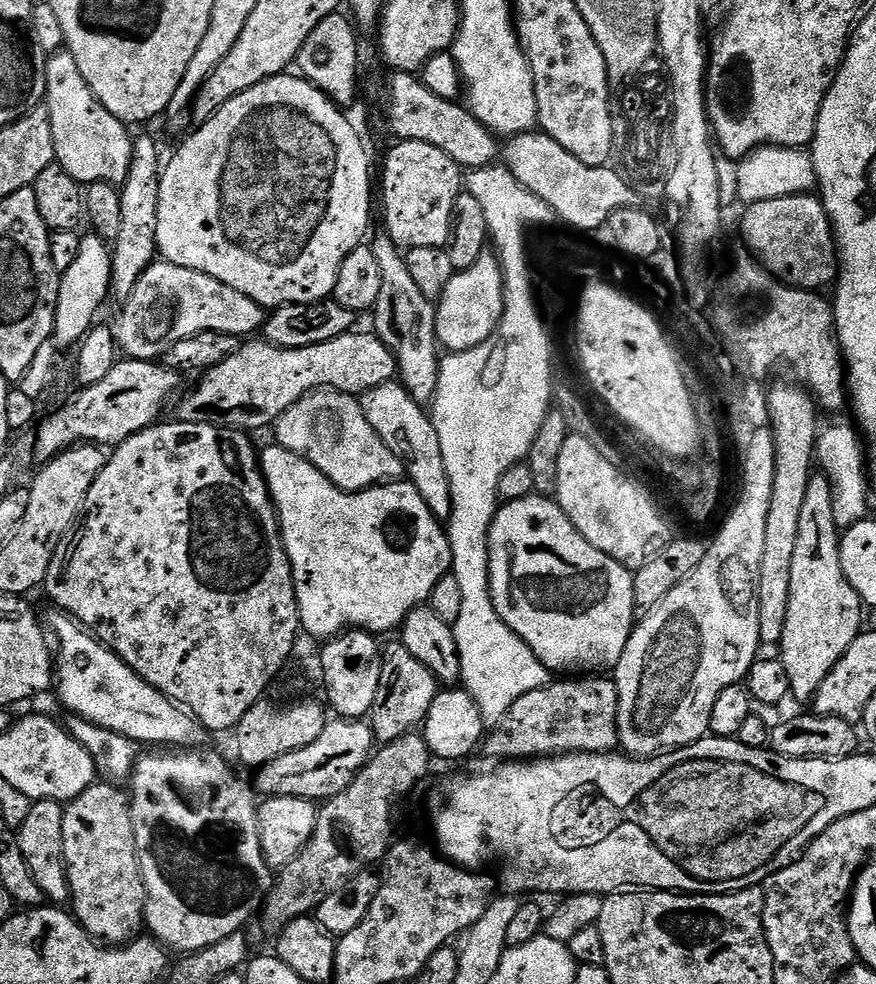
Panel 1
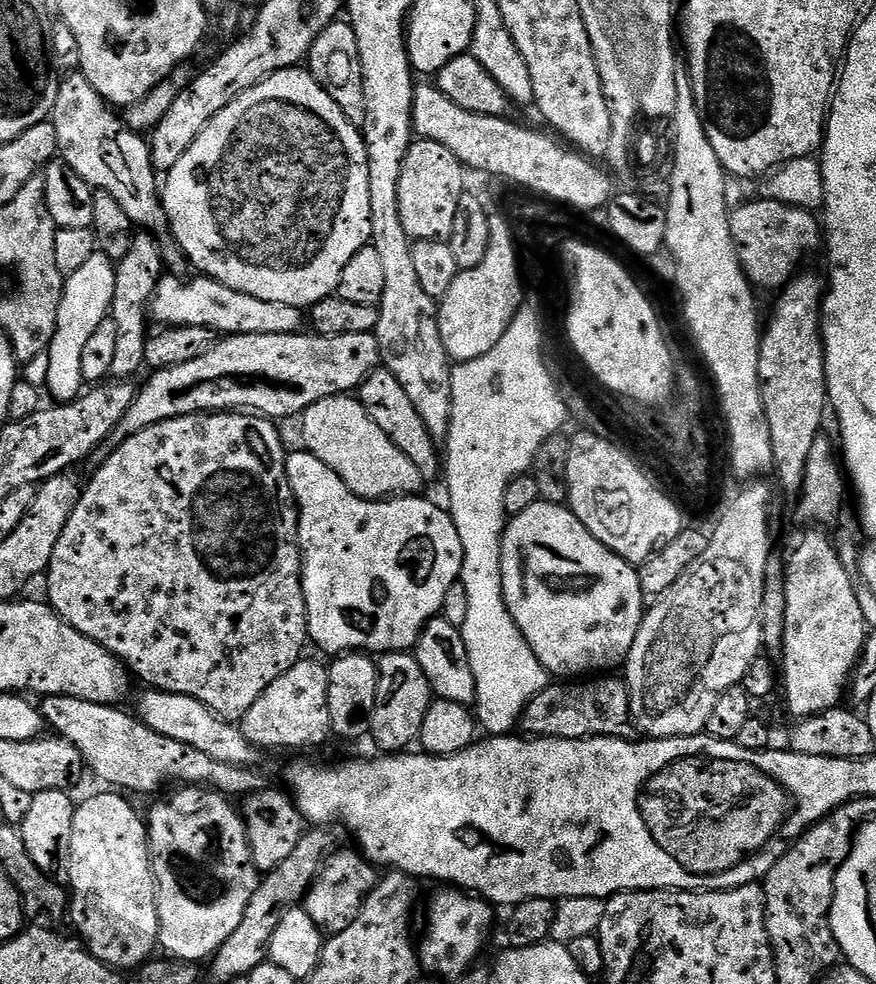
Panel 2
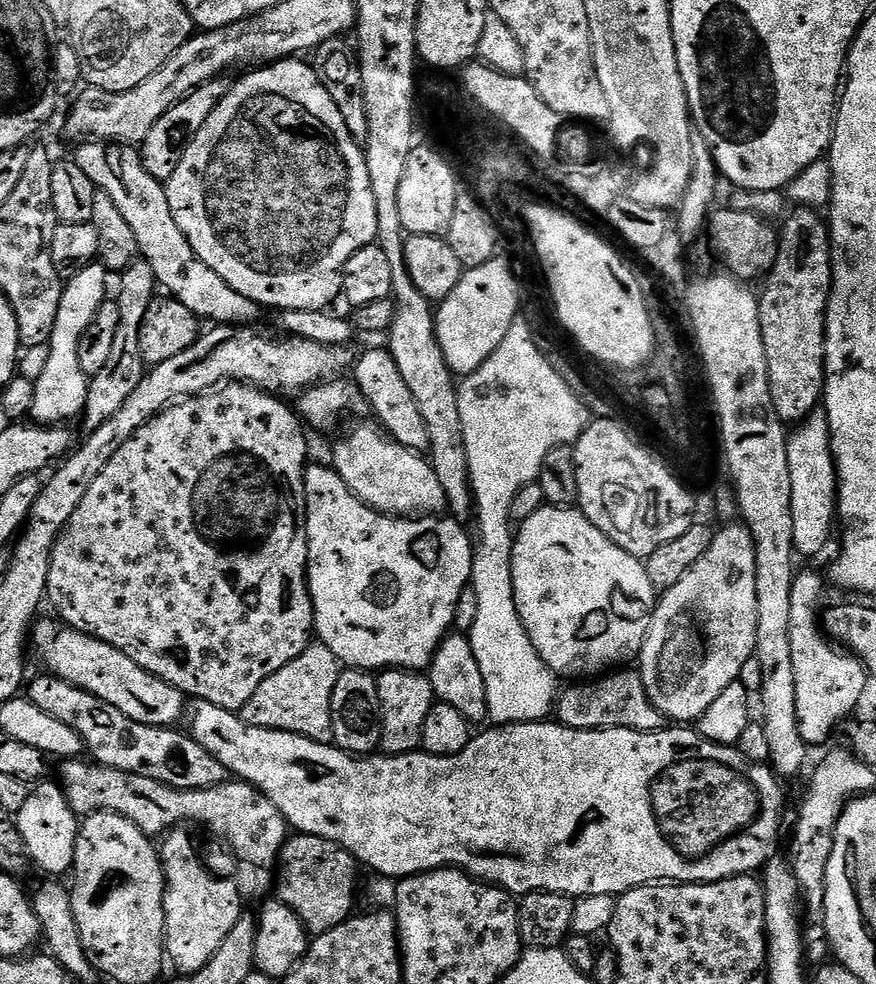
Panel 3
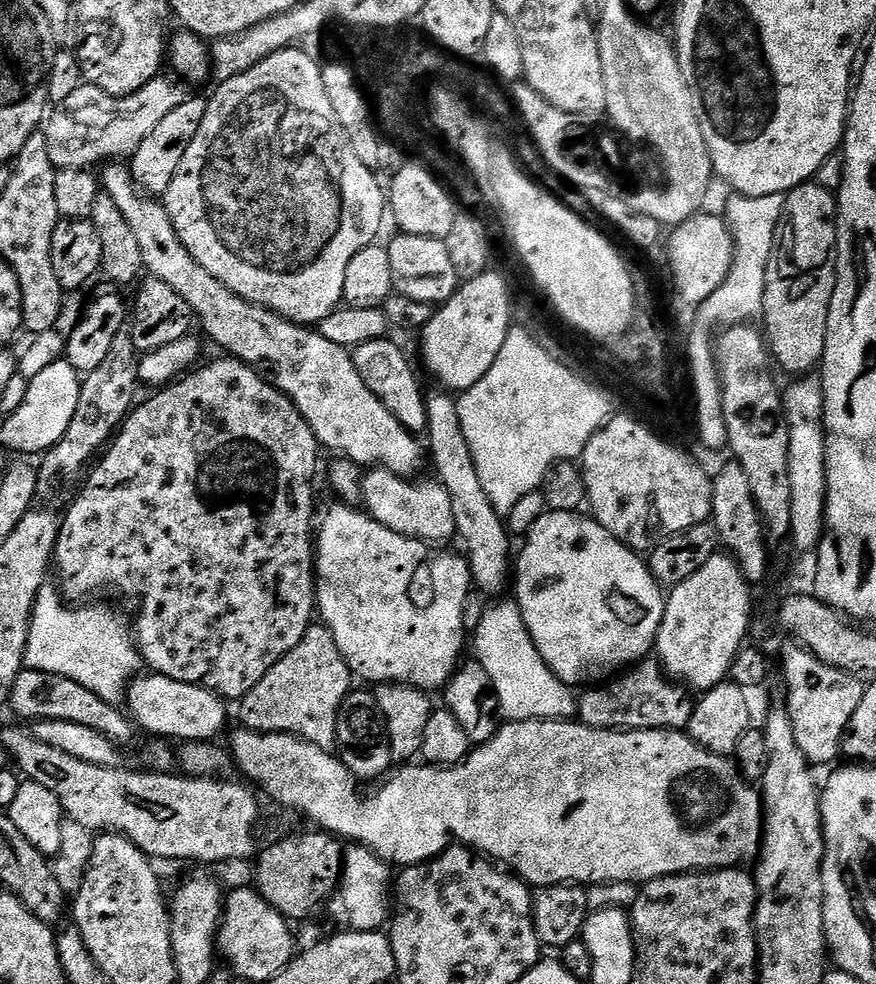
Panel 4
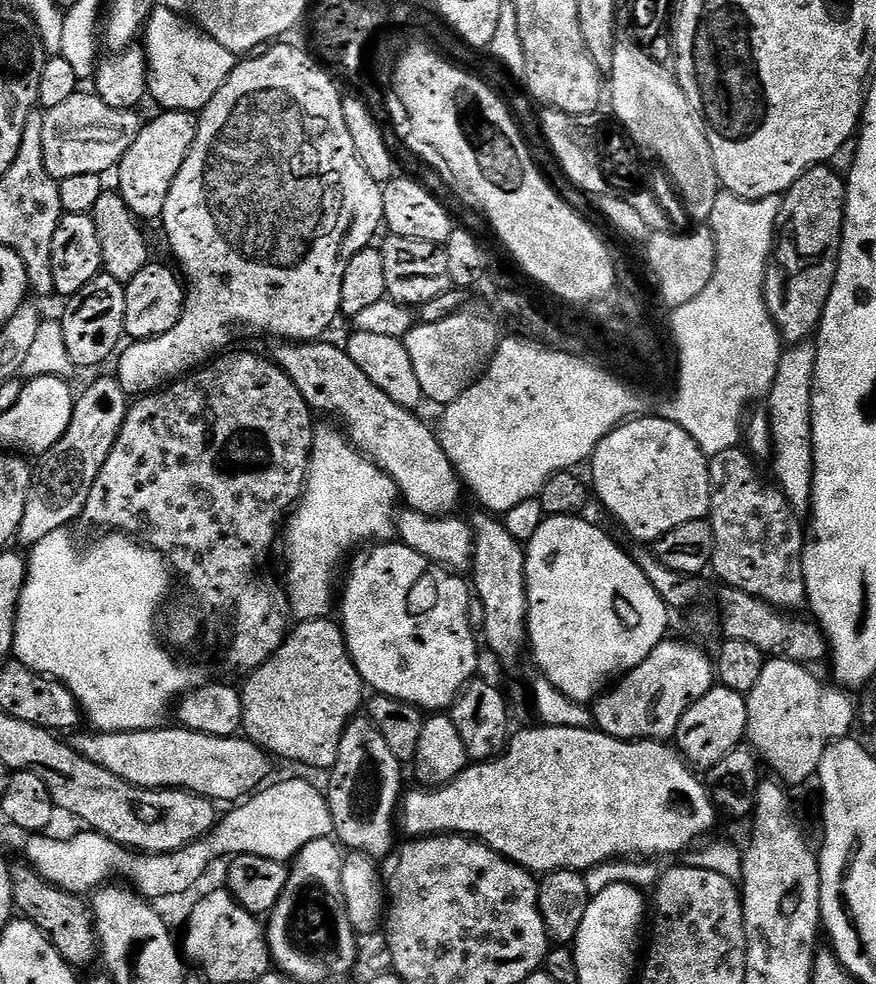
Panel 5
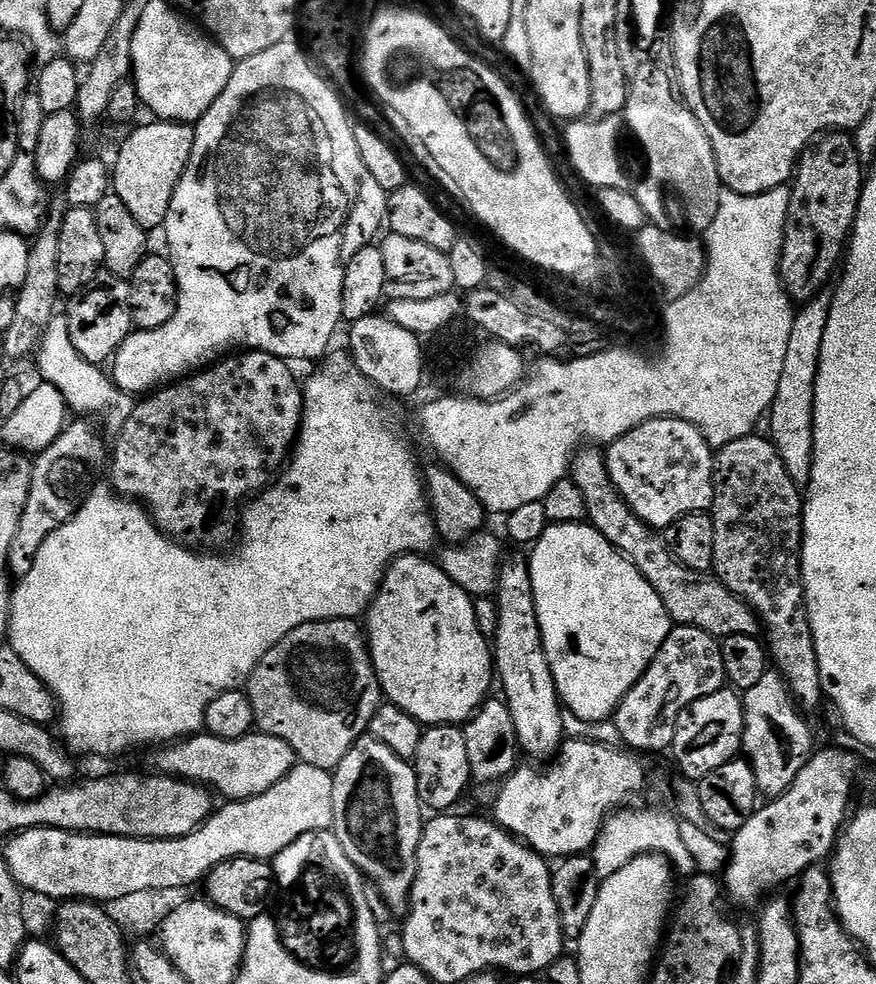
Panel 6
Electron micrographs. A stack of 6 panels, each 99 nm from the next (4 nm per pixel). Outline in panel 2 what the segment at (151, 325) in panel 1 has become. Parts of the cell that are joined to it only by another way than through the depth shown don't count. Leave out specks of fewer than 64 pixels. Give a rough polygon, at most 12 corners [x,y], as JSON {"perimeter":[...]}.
{"perimeter":[[164,274],[157,325],[216,334],[300,332],[301,309],[207,278]]}

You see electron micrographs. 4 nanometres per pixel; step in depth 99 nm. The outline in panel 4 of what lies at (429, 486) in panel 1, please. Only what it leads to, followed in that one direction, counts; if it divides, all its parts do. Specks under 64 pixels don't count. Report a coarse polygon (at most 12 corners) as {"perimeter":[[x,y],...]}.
{"perimeter":[[392,338],[351,349],[362,382],[413,434],[426,392]]}

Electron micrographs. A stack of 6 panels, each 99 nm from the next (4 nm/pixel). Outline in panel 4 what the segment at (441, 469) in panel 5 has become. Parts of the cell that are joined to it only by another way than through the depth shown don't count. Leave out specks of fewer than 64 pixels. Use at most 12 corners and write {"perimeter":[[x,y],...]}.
{"perimeter":[[124,162],[98,179],[144,272],[227,355],[268,374],[357,466],[415,477],[426,448],[347,348],[230,290]]}

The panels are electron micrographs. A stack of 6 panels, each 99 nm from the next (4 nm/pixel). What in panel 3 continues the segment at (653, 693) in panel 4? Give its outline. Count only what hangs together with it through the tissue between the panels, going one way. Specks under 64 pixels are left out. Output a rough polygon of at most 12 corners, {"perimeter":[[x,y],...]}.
{"perimeter":[[639,671],[572,682],[556,697],[567,728],[655,732],[662,717]]}

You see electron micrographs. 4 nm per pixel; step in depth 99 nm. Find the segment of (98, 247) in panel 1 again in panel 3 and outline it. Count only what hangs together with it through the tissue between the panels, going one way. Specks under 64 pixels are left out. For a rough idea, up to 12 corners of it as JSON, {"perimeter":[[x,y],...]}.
{"perimeter":[[97,262],[64,284],[35,381],[31,419],[60,426],[83,413],[78,346],[109,295]]}

